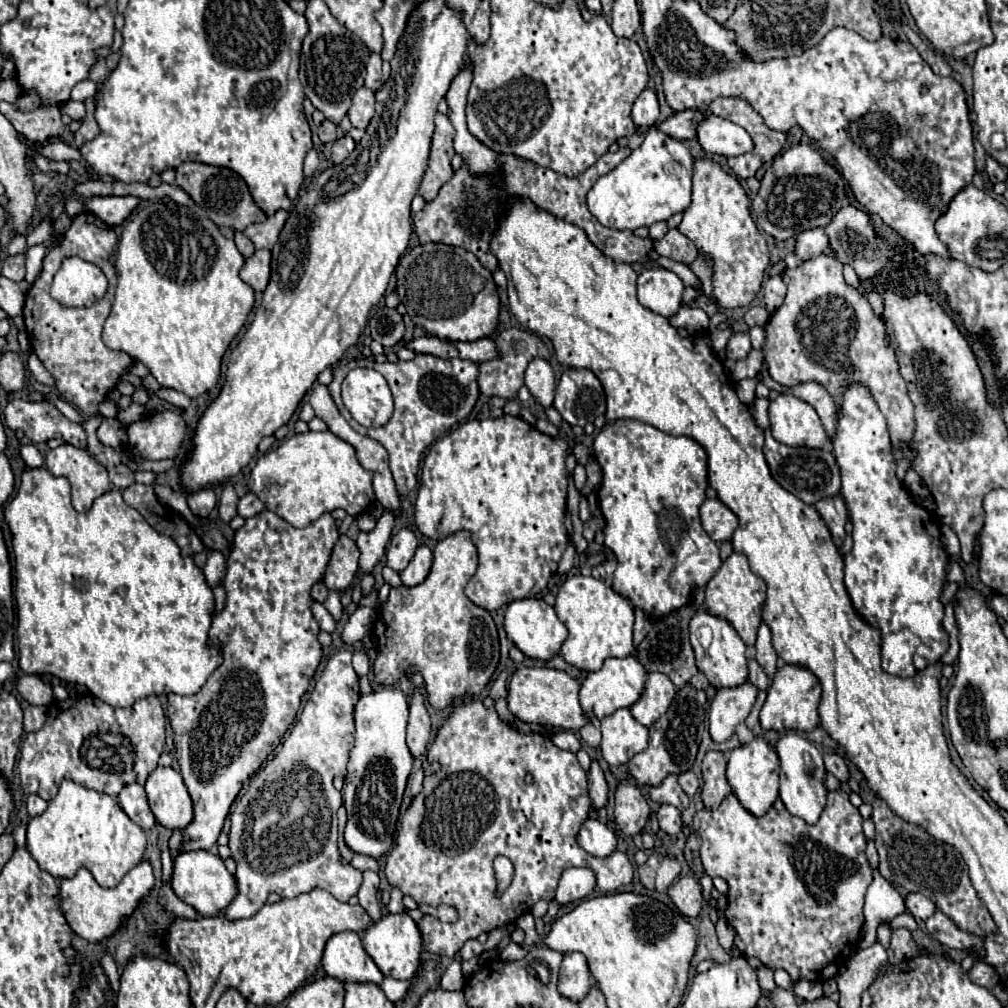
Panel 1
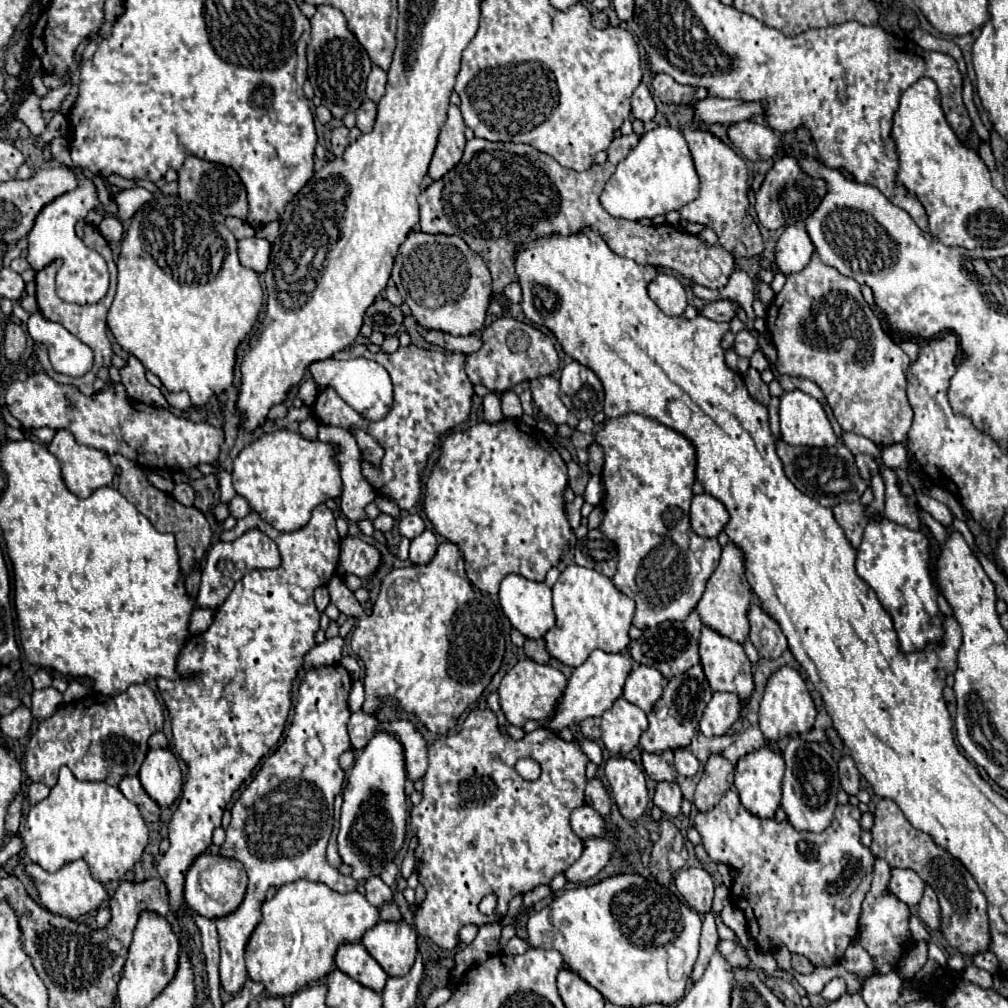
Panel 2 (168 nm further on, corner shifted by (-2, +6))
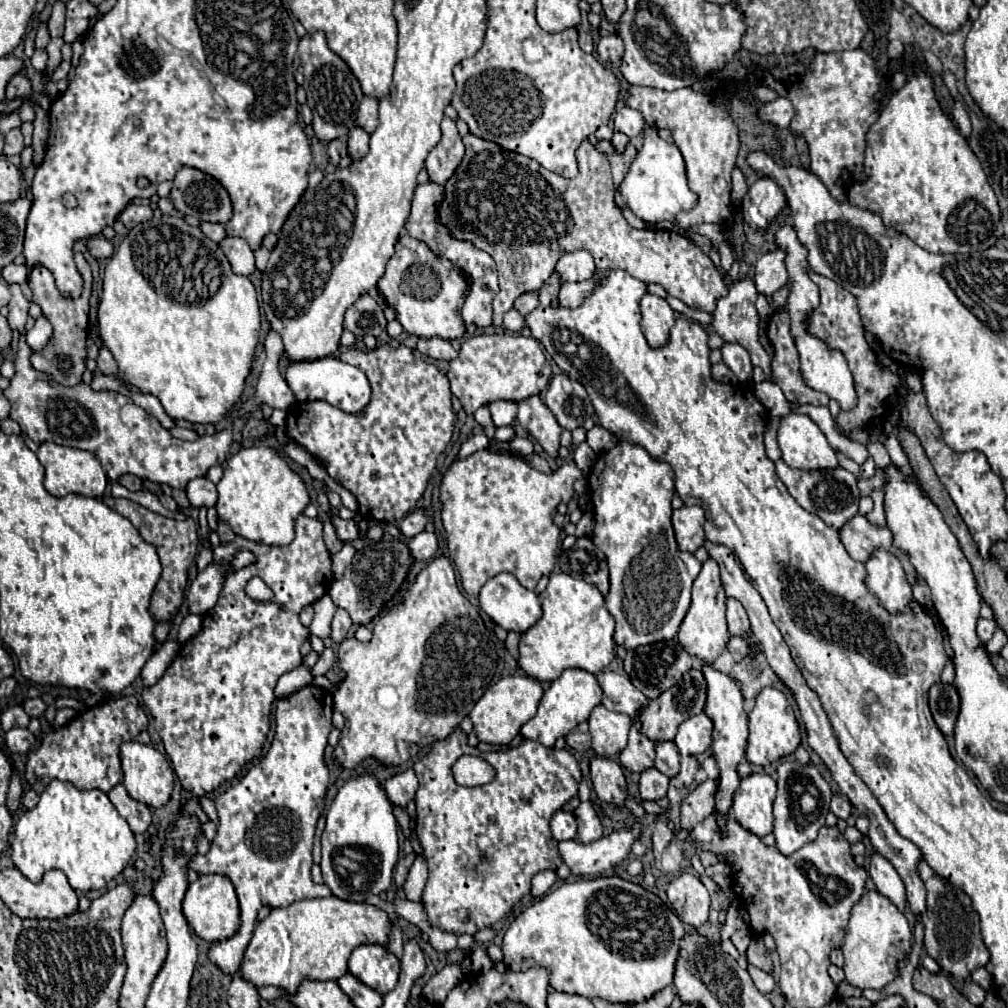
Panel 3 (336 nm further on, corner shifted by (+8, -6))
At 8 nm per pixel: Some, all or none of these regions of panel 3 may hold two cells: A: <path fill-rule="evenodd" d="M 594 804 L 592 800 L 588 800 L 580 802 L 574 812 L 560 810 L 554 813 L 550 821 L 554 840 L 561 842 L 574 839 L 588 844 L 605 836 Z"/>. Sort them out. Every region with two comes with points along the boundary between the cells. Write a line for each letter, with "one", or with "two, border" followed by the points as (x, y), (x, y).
A: two, border (573, 812), (573, 817), (576, 821), (576, 840)

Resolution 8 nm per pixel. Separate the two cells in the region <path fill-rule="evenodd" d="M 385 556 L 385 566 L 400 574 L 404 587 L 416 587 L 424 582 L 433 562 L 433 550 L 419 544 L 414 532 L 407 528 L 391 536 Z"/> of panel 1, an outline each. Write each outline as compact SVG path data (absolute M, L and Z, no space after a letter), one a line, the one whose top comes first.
M402 528L396 535L391 536L391 540L389 540L388 548L385 552L385 566L390 567L396 573L402 573L408 567L418 547L419 541L414 532L407 528Z
M419 544L414 557L402 573L400 573L401 584L404 587L416 587L426 580L430 573L433 562L433 550L425 544Z

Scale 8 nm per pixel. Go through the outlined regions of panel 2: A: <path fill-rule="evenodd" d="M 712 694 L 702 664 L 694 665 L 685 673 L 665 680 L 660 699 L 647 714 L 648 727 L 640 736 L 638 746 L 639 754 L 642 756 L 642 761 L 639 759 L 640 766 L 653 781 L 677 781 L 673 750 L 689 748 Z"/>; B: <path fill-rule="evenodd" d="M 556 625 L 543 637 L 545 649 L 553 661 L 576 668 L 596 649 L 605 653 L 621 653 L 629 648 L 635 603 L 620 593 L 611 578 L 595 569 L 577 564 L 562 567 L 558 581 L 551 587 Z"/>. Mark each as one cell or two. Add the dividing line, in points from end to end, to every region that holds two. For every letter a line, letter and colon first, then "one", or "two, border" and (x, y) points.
A: two, border (640, 750), (656, 753), (668, 748), (672, 750)
B: one

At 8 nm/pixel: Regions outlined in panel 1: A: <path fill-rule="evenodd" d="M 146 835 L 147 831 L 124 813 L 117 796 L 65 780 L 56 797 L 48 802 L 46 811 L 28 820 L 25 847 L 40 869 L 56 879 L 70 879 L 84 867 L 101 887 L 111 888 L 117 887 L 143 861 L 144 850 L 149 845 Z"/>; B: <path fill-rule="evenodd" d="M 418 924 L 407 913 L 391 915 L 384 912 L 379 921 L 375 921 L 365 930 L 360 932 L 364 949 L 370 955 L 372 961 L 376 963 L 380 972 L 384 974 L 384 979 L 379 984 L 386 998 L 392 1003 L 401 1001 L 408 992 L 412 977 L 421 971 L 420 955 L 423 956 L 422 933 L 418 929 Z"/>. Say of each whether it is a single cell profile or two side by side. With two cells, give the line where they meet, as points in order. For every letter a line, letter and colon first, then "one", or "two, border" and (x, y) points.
A: one
B: two, border (384, 976), (397, 978), (410, 980)

